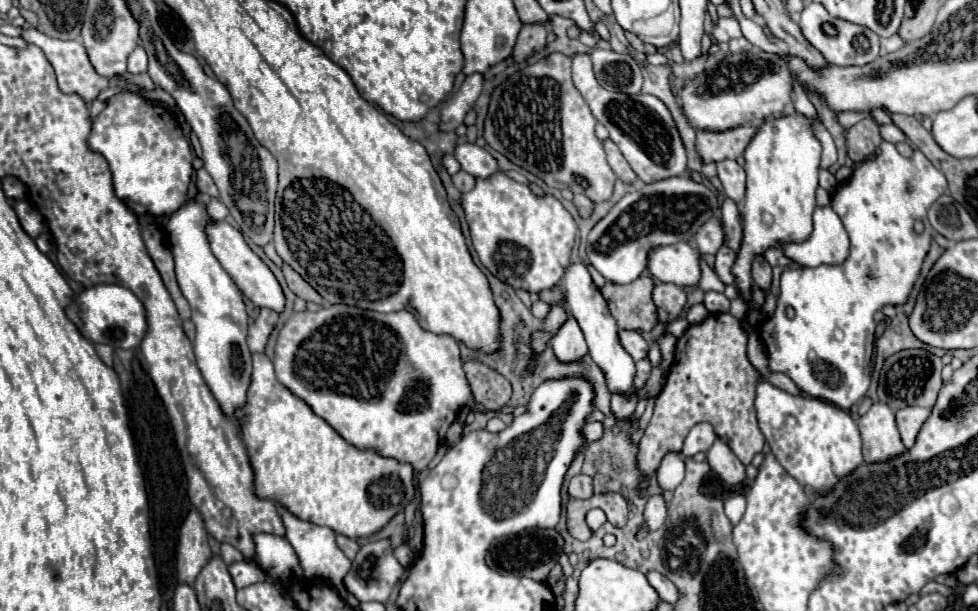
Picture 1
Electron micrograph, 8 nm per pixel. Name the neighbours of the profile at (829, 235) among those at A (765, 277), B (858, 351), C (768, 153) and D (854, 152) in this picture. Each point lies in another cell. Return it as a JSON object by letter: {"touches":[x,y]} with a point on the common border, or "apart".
{"A":"apart","B":{"touches":[848,239]},"C":{"touches":[808,236]},"D":"apart"}

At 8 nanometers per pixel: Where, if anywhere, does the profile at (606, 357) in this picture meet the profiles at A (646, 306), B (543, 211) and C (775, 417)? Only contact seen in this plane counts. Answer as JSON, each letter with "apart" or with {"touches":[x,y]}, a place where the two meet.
{"A":{"touches":[609,308]},"B":{"touches":[564,272]},"C":"apart"}

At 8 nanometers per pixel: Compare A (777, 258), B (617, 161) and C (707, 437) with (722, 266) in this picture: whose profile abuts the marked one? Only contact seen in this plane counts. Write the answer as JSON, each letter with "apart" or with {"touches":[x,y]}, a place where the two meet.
{"A":"apart","B":"apart","C":"apart"}

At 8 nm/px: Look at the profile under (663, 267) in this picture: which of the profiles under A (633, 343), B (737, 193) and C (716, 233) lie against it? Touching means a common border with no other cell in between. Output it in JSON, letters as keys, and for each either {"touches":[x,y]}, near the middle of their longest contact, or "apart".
{"A":"apart","B":"apart","C":{"touches":[698,249]}}

